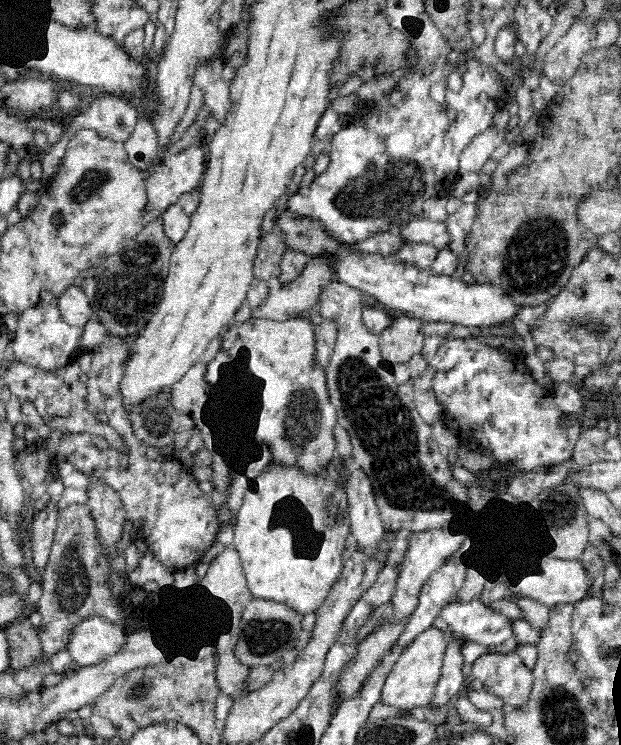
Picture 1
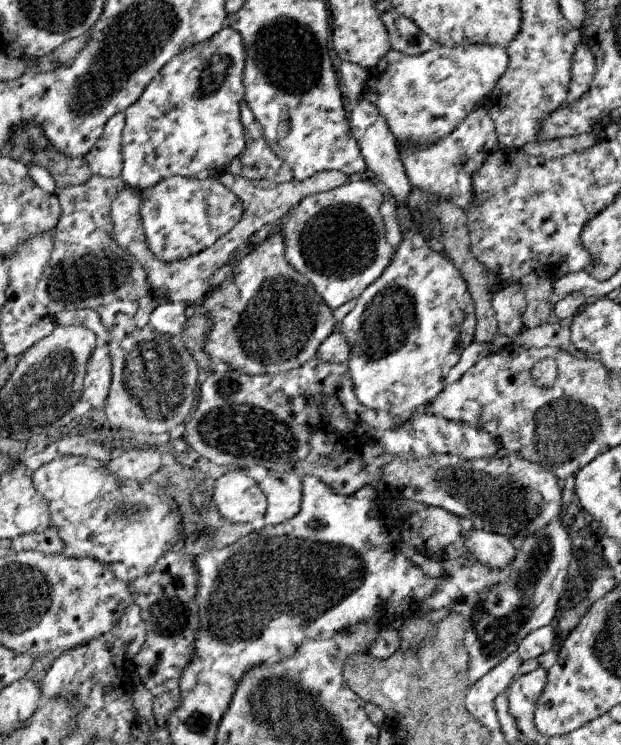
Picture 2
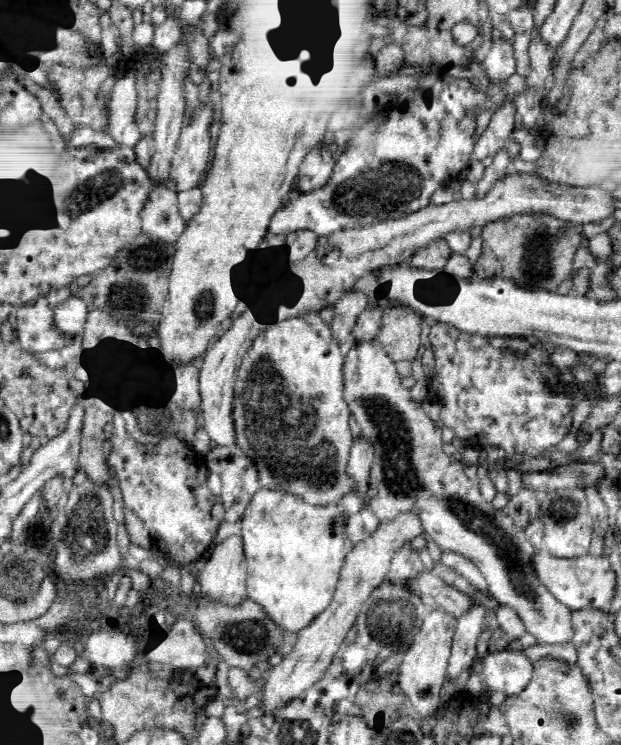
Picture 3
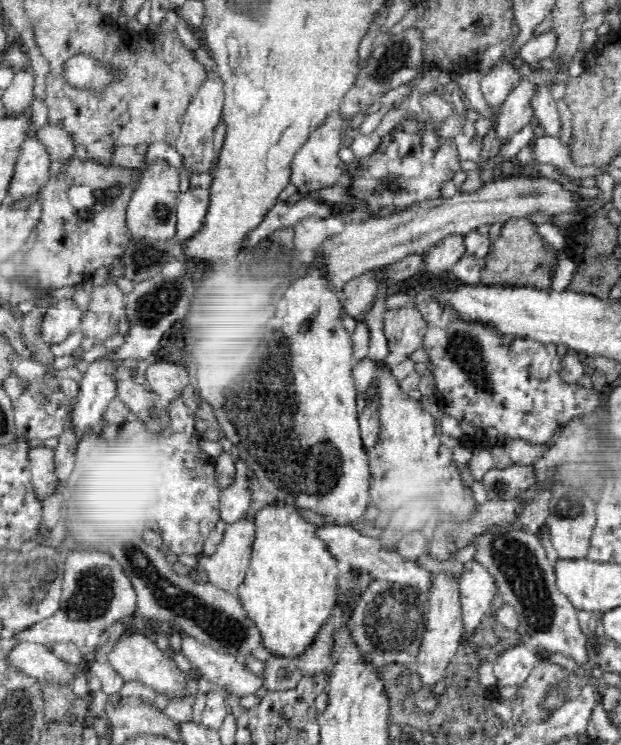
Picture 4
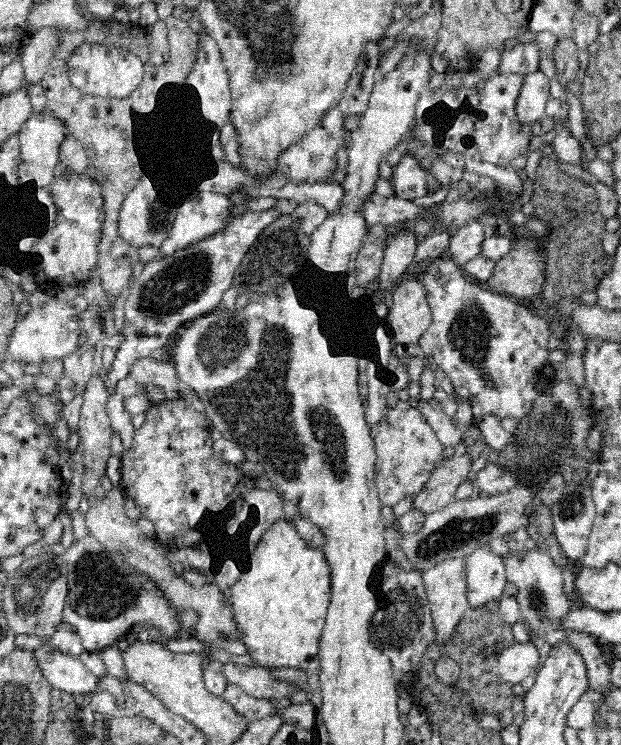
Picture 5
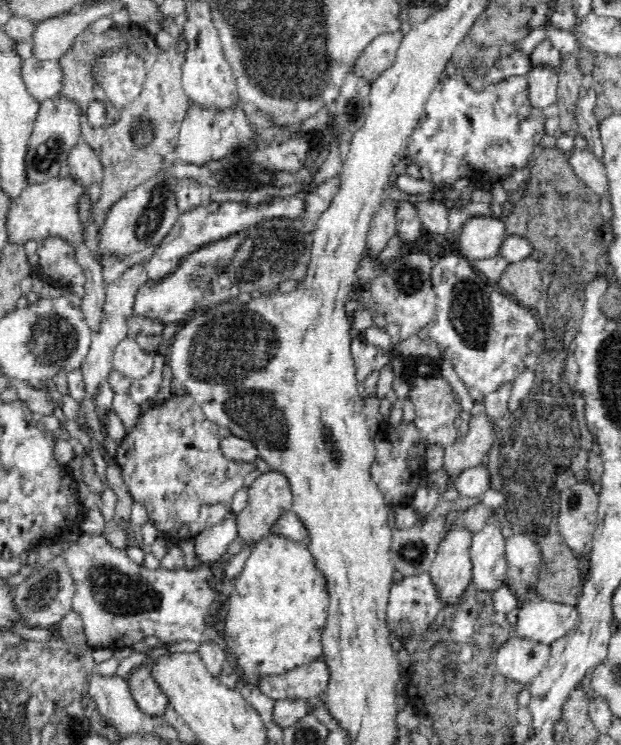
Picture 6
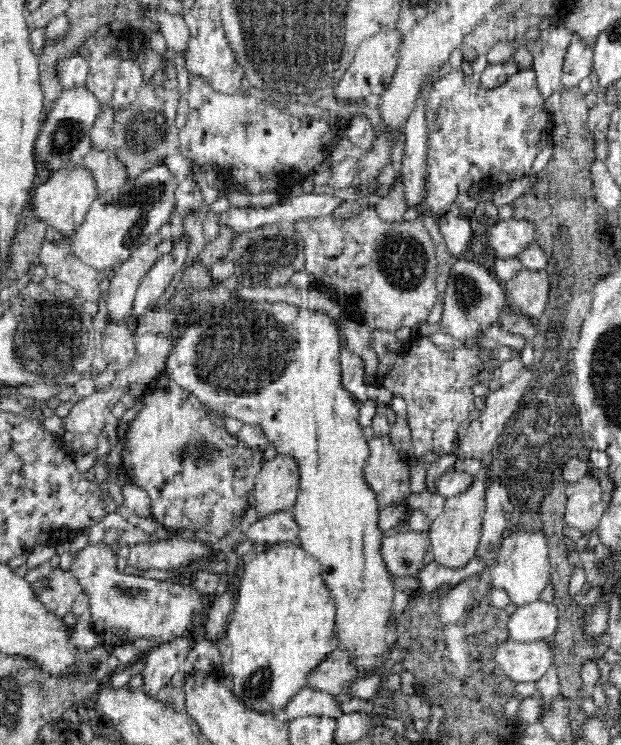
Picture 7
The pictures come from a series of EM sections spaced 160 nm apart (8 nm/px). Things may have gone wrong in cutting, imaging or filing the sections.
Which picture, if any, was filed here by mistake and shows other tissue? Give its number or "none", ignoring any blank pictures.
2

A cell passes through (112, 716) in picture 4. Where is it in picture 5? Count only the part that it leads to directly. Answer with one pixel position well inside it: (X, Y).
(123, 733)

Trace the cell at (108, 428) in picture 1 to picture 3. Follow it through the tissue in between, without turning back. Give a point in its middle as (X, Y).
(41, 397)

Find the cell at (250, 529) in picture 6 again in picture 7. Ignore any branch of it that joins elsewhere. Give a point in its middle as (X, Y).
(278, 486)

